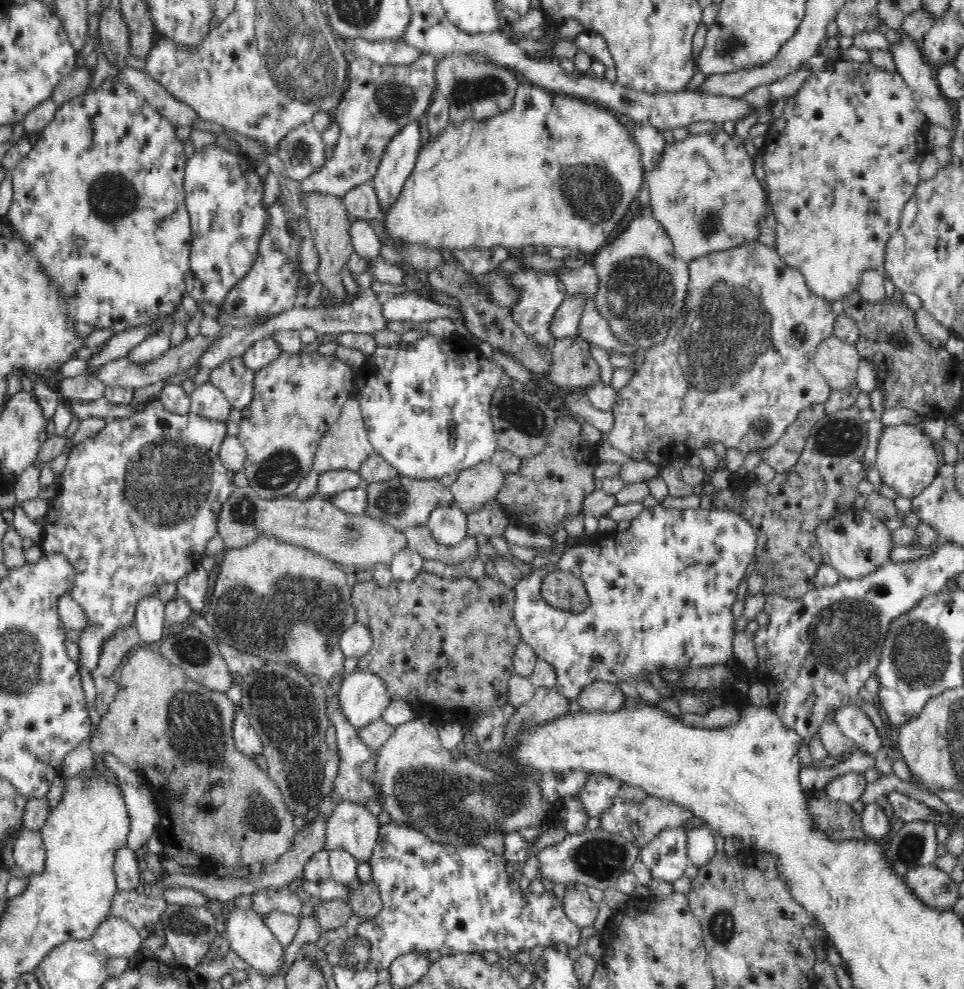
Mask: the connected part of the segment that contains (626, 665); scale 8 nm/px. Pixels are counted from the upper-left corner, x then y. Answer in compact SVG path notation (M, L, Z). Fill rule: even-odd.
M659 504L630 518L630 526L624 534L614 534L608 544L610 548L606 548L606 544L604 535L600 542L590 540L568 547L559 553L558 560L538 567L514 588L513 614L521 640L556 667L556 685L562 696L574 699L580 688L592 680L615 684L625 679L635 684L637 675L645 677L650 671L670 672L672 668L692 661L694 666L733 658L736 622L732 607L737 600L740 580L757 548L755 529L742 514L704 506L697 510L666 509ZM553 570L570 571L580 578L590 600L587 609L571 612L546 605L539 595L540 582L542 576Z

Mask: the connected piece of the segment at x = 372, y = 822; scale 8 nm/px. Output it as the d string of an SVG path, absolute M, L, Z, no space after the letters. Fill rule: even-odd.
M359 800L334 803L326 820L323 848L344 846L359 861L368 861L379 837L380 824Z

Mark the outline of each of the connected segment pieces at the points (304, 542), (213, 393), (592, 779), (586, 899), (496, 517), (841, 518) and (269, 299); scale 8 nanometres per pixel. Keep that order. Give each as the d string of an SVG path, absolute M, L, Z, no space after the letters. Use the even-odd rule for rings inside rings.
M248 486L233 490L221 505L216 526L216 534L222 538L227 549L243 548L264 533L336 561L346 574L371 570L377 563L391 566L392 559L408 548L406 536L392 525L366 515L344 513L323 502L317 494L305 502L295 498L268 502L262 501Z
M209 380L202 385L196 385L189 394L190 410L192 414L205 416L215 421L226 421L231 404L225 394Z
M595 769L585 772L584 786L579 793L590 817L598 816L602 808L612 804L621 784L622 780L610 772Z
M583 884L568 887L563 898L564 908L568 918L580 928L596 926L598 918L598 903L592 901L590 894Z
M496 498L488 500L478 509L473 509L467 514L468 533L472 537L500 536L508 522L506 511Z
M851 508L823 519L816 526L815 538L823 564L832 567L840 577L849 579L868 576L886 563L890 563L892 550L898 547L898 543L894 541L894 531L867 509L859 511Z
M278 203L264 206L266 224L262 226L260 238L256 242L256 258L252 267L228 290L220 303L223 310L233 316L272 315L291 309L295 303L294 288L300 276L298 238L289 233L287 223L294 225L294 218L286 206Z

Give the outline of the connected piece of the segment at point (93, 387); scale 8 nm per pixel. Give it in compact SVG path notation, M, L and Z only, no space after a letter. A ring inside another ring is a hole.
M76 376L76 378L63 378L57 386L61 399L87 403L96 400L105 393L105 384L89 376Z

